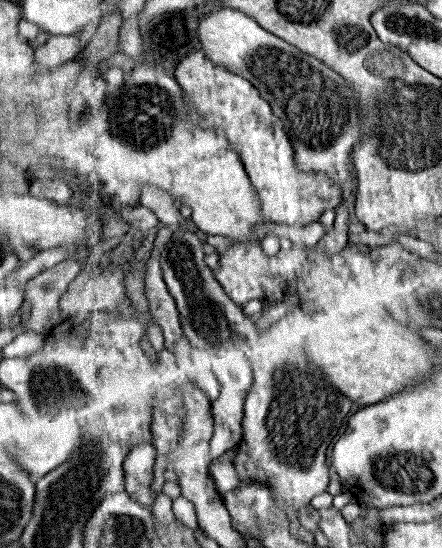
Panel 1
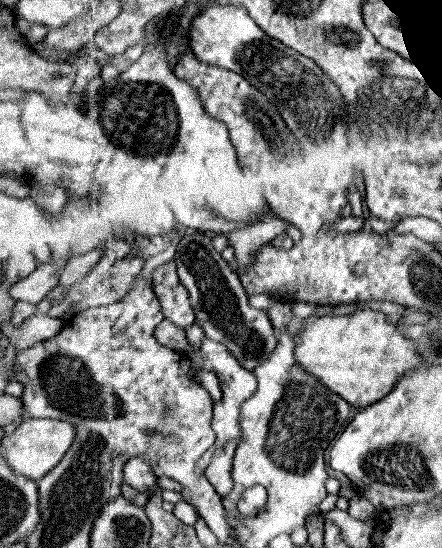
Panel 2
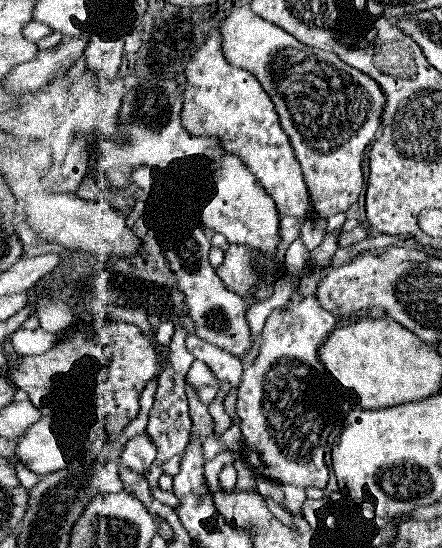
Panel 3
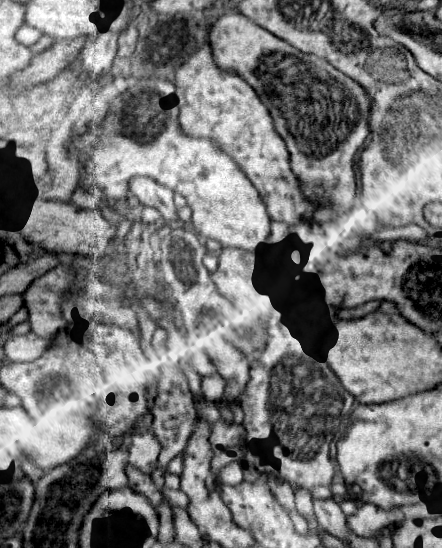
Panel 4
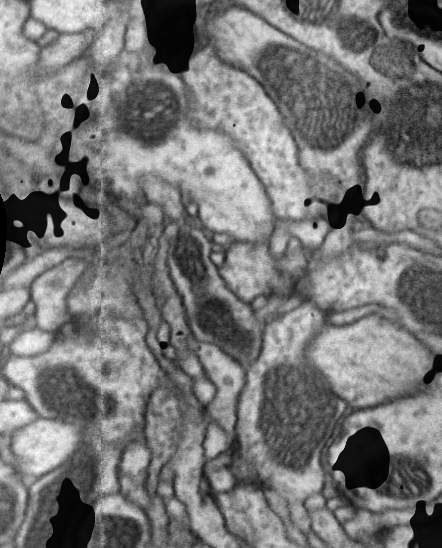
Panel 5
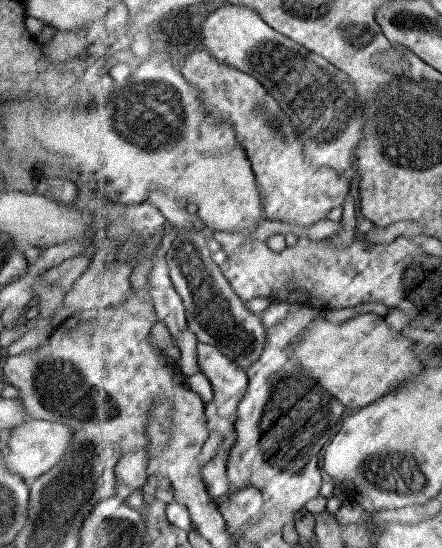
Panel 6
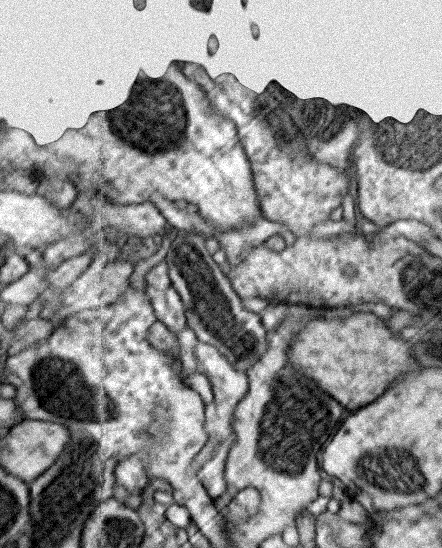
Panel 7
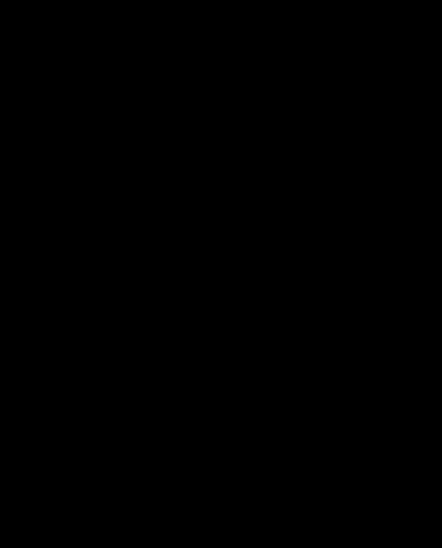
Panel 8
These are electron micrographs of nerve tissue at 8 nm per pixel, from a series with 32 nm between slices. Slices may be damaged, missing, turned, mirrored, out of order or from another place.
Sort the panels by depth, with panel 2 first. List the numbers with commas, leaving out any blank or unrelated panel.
2, 7, 6, 1, 5, 4, 3

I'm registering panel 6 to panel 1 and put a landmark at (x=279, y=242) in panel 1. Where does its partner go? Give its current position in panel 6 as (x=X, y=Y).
(x=286, y=239)

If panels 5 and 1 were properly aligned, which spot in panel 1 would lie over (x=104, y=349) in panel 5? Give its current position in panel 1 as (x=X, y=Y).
(x=98, y=352)

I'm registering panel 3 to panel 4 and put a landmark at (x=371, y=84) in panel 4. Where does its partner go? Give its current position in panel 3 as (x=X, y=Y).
(x=378, y=79)

